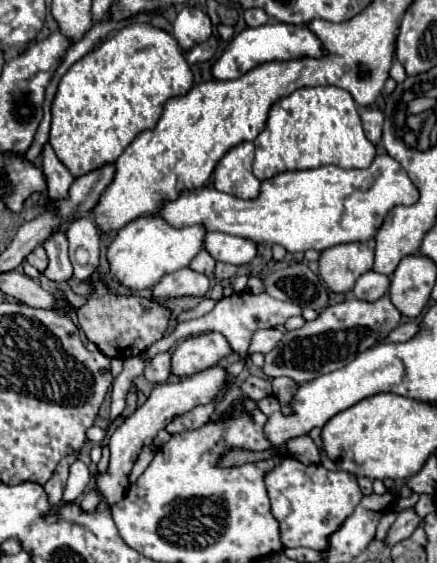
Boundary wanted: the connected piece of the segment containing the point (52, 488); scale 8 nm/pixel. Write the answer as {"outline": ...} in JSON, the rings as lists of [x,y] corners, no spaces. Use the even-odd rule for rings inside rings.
{"outline":[[[74,451],[74,453],[70,453],[70,455],[66,455],[66,457],[58,463],[58,467],[56,467],[56,471],[54,471],[54,477],[44,485],[44,491],[48,493],[48,503],[58,505],[58,503],[62,501],[62,493],[64,493],[66,479],[68,479],[68,467],[78,459],[78,455],[80,455],[80,451]]]}

